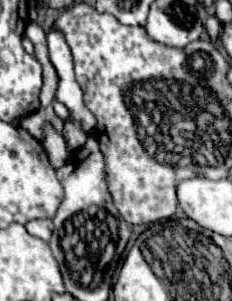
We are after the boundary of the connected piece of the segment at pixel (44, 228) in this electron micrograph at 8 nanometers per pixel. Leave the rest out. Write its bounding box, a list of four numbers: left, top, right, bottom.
[26,219,54,241]

